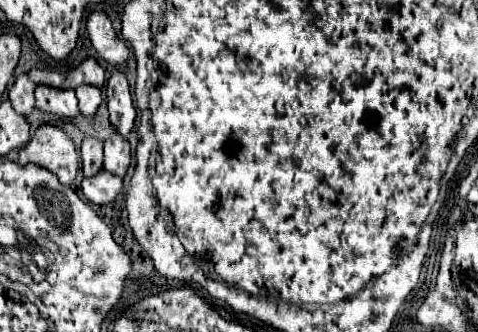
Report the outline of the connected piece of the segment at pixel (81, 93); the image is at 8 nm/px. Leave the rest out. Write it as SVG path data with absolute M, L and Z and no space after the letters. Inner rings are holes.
M78 85L76 87L76 97L78 97L78 107L82 115L92 115L96 113L100 101L102 101L102 89L96 85Z

